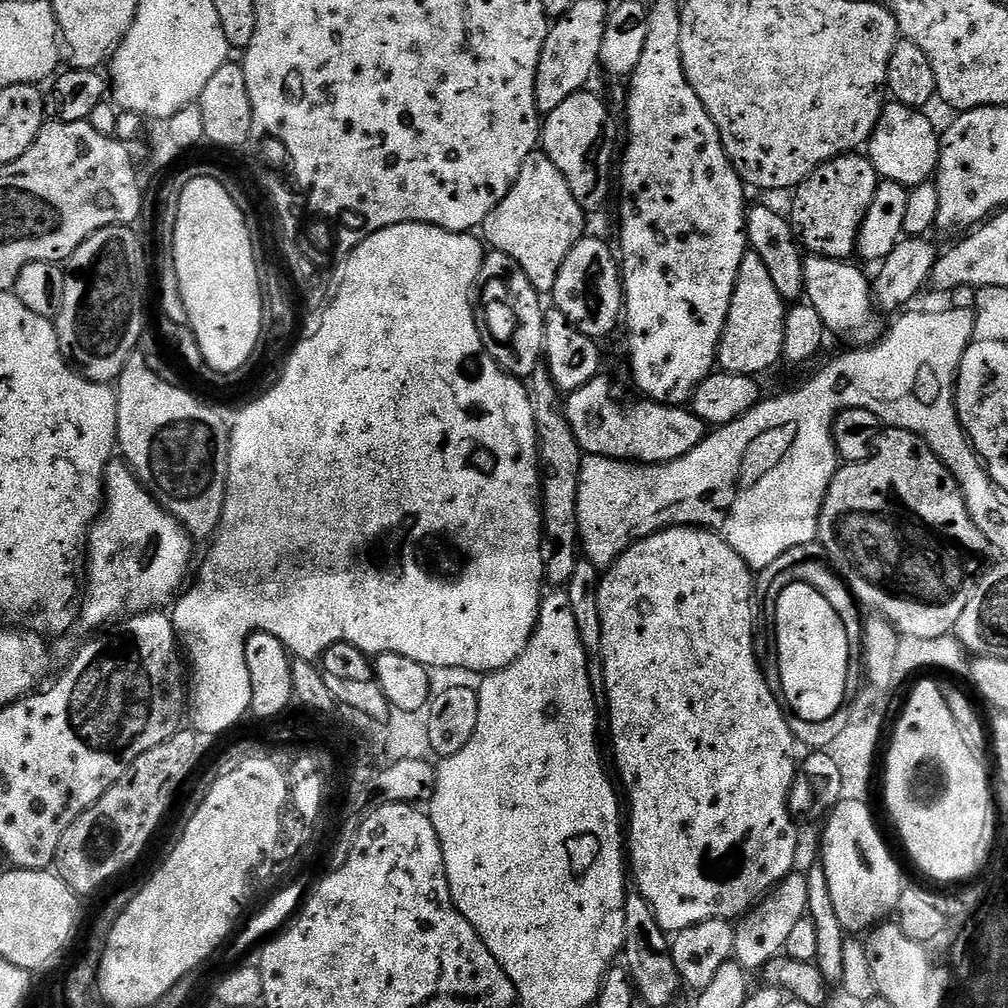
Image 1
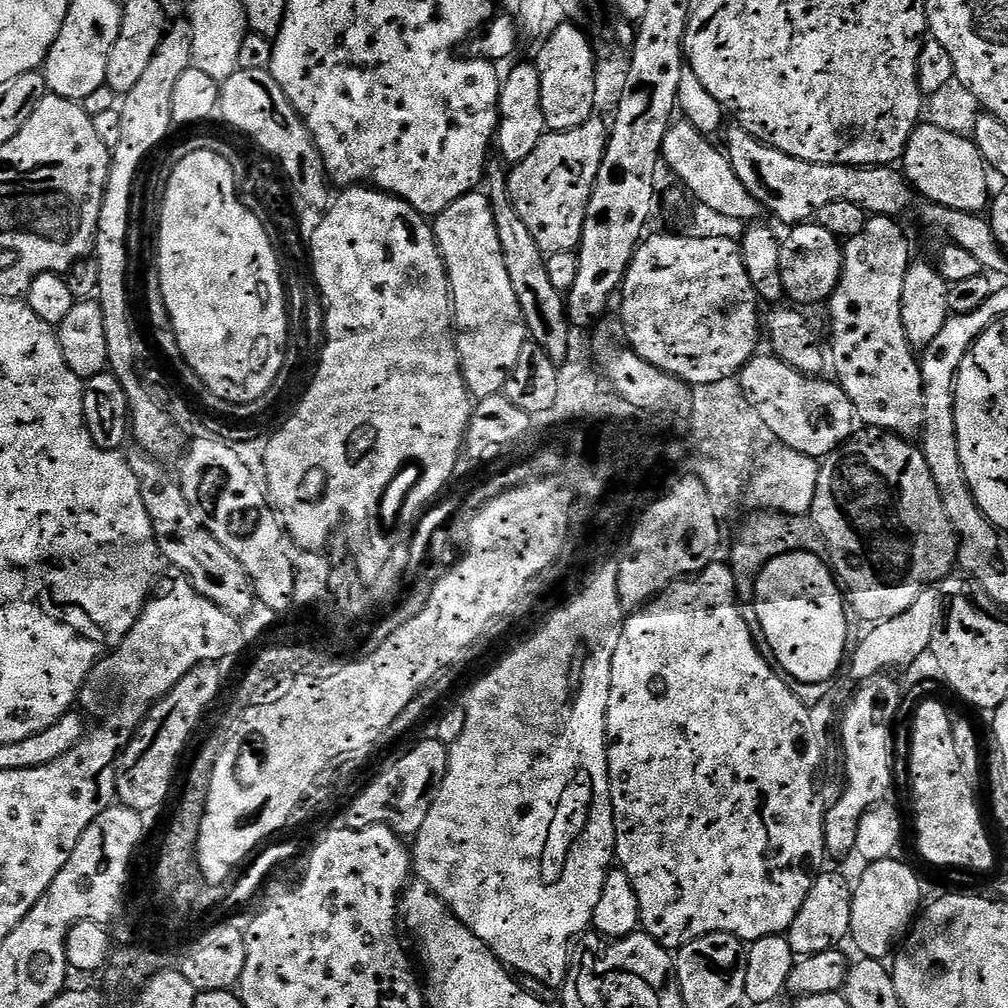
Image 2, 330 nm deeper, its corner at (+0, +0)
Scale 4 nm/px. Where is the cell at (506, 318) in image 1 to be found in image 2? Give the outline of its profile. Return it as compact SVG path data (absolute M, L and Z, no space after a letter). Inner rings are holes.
M473 190L458 198L458 202L450 202L442 214L434 217L434 231L444 268L448 272L448 287L452 290L456 349L460 355L460 369L468 387L468 395L477 401L499 396L506 386L506 378L514 370L514 362L518 362L522 346L530 337L522 306L518 306L514 286L510 286L510 274L506 274L506 262L502 262L498 226L494 226L494 214L487 195L483 191Z

